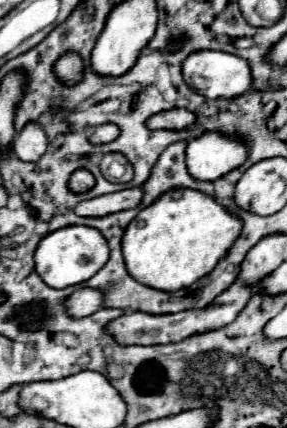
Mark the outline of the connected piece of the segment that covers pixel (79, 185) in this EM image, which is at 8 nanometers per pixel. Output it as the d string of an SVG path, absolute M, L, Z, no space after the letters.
M77 169L69 177L69 189L73 193L87 193L95 185L95 177L87 169Z

